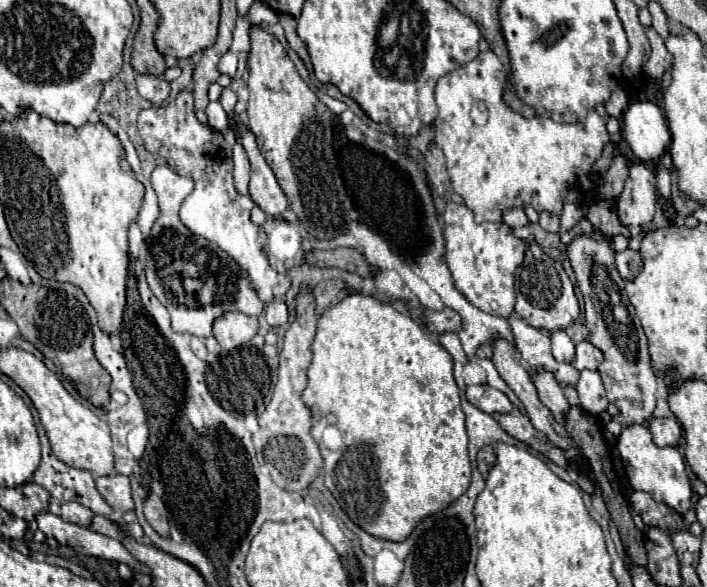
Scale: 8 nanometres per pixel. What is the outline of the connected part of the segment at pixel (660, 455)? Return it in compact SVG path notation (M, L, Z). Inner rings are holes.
M625 425L617 439L617 449L625 463L627 479L635 491L649 493L655 501L667 503L681 515L687 513L687 509L691 507L691 483L685 473L683 455L675 447L653 445L651 433L645 425Z

